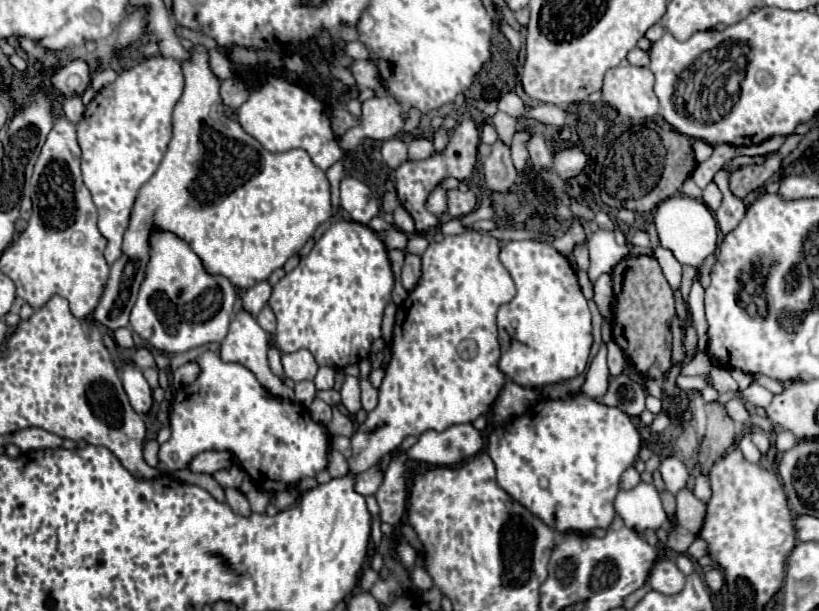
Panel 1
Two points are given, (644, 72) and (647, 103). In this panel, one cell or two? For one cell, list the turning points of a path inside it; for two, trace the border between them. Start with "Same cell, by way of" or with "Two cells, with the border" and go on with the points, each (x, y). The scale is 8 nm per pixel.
Same cell, by way of (641, 88)

